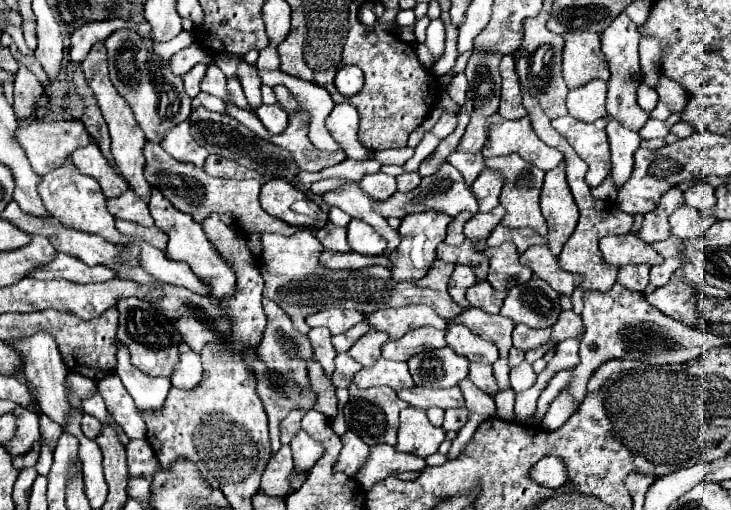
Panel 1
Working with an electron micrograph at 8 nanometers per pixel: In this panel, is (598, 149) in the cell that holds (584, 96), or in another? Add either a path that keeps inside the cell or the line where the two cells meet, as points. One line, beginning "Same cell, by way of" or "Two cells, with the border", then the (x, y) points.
Two cells, with the border (568, 115), (572, 116), (572, 118), (580, 119), (582, 120), (582, 122), (589, 123), (595, 122), (600, 118), (606, 118)

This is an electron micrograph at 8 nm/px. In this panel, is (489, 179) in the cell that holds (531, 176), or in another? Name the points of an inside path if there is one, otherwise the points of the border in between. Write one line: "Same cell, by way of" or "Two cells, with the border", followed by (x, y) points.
Two cells, with the border (487, 165), (489, 167), (492, 167), (493, 169), (499, 170), (502, 173), (504, 179), (504, 187), (502, 188), (499, 197), (500, 208)

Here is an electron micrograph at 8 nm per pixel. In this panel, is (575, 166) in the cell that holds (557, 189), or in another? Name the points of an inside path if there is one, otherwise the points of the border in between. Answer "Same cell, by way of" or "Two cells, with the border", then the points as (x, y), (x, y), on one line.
Two cells, with the border (557, 257), (562, 252), (562, 248), (568, 241), (568, 238), (574, 233), (579, 220), (579, 210), (567, 183), (566, 163), (564, 161)

